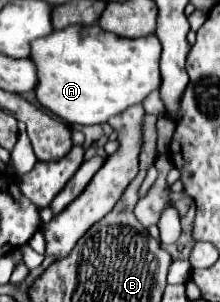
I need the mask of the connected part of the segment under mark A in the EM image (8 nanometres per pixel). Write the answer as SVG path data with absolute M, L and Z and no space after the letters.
M99 25L53 31L33 41L31 57L39 71L35 93L43 107L69 125L103 125L159 89L159 55L161 43L155 35L125 39L101 31Z

